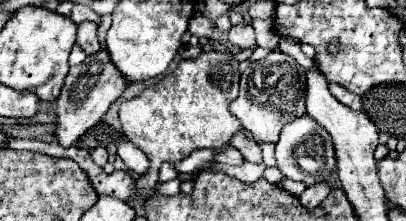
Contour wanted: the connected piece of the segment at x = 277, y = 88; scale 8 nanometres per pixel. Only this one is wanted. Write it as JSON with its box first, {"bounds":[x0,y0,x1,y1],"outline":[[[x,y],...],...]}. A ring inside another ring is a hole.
{"bounds":[230,52,306,144],"outline":[[[272,52],[262,60],[250,62],[242,72],[240,94],[230,104],[230,112],[242,122],[256,142],[276,144],[280,130],[288,122],[306,114],[306,70],[284,52]]]}

